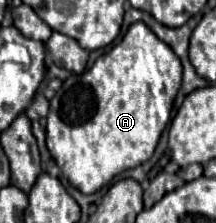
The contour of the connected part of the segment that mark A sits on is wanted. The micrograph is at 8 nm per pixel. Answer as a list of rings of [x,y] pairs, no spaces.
[[[137,21],[91,69],[63,81],[51,99],[45,131],[51,157],[73,187],[95,193],[115,175],[153,155],[181,87],[181,71],[181,61],[171,47]]]

